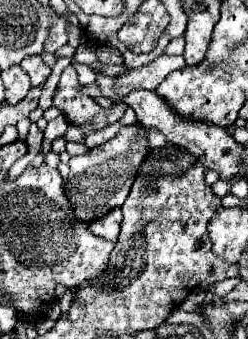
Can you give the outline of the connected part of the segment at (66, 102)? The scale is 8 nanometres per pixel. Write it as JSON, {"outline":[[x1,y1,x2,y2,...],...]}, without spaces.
{"outline":[[67,66,61,74,59,86,55,90,53,106,59,108,71,124,85,124,87,120,93,120,97,122,99,130,119,121,128,108,126,104,118,102,110,109,103,110,95,100,91,100,81,92,79,76,73,66]]}

